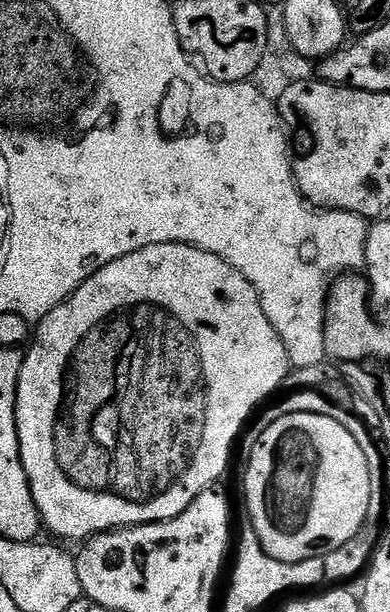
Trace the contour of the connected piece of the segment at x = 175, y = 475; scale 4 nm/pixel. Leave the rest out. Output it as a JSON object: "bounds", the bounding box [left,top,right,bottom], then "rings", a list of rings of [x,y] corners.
{"bounds":[17,243,291,541],"rings":[[[186,243],[147,245],[147,249],[127,253],[127,257],[111,261],[111,265],[103,265],[103,269],[83,281],[83,285],[79,285],[79,289],[75,289],[67,301],[51,309],[51,313],[47,313],[47,317],[36,324],[31,346],[24,352],[24,357],[17,382],[19,449],[44,530],[58,535],[53,536],[58,540],[88,541],[105,531],[142,527],[144,523],[162,523],[179,517],[179,513],[183,513],[183,509],[187,509],[187,505],[191,505],[199,493],[220,484],[217,482],[224,477],[229,467],[233,442],[240,437],[245,422],[247,427],[251,416],[262,406],[260,403],[291,375],[287,349],[279,333],[275,333],[271,321],[267,321],[267,313],[263,313],[263,305],[253,286],[218,255]]]}

